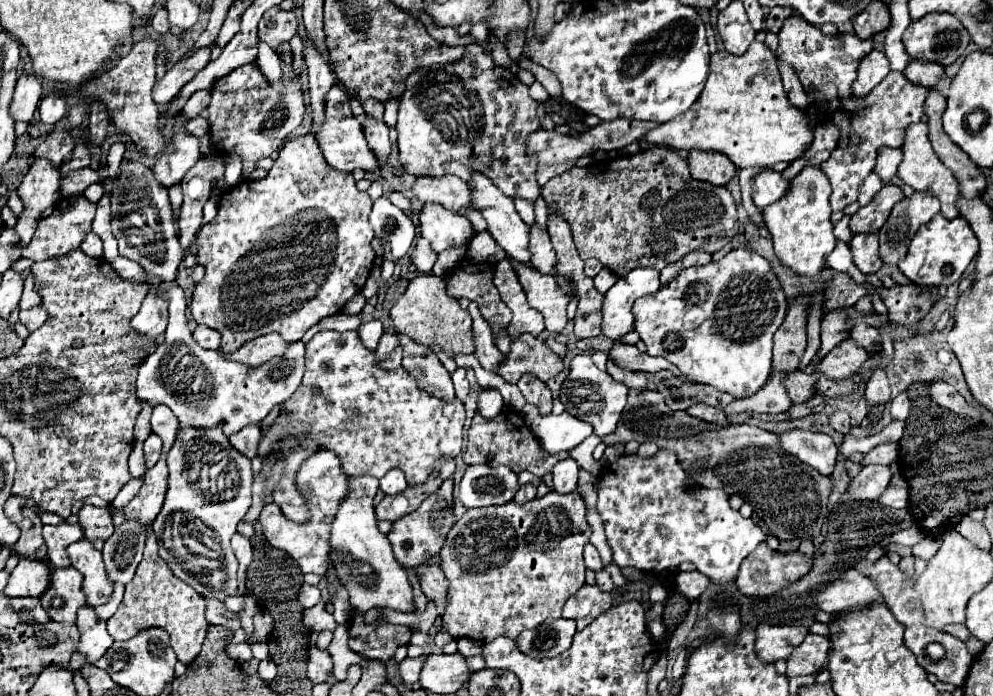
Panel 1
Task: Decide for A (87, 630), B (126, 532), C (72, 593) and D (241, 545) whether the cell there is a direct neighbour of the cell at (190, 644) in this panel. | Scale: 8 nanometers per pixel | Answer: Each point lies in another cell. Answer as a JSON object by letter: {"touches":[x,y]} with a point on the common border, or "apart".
{"A":{"touches":[109,632]},"B":{"touches":[141,559]},"C":"apart","D":"apart"}

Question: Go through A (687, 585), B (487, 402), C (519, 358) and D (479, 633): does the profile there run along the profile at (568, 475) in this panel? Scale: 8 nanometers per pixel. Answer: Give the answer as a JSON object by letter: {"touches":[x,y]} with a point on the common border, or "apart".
{"A":"apart","B":"apart","C":"apart","D":{"touches":[564,493]}}

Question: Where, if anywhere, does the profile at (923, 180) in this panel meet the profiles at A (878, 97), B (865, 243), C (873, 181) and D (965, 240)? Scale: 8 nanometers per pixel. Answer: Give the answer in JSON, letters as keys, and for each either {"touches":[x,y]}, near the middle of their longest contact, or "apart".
{"A":{"touches":[907,127]},"B":"apart","C":"apart","D":{"touches":[948,218]}}

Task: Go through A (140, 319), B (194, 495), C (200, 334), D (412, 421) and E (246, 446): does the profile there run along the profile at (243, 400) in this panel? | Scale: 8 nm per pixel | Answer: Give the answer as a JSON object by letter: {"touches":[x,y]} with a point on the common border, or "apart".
{"A":{"touches":[167,307]},"B":{"touches":[208,427]},"C":{"touches":[199,344]},"D":{"touches":[302,376]},"E":{"touches":[244,427]}}

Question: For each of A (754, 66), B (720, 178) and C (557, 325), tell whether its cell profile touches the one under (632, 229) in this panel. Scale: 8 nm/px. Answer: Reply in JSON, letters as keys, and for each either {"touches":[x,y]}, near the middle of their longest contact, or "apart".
{"A":{"touches":[666,147]},"B":{"touches":[701,180]},"C":"apart"}

